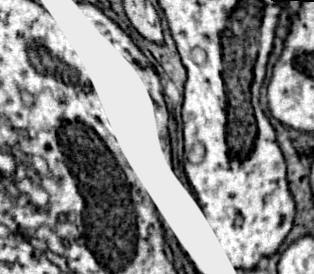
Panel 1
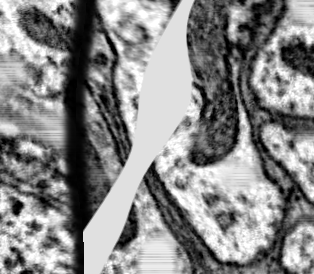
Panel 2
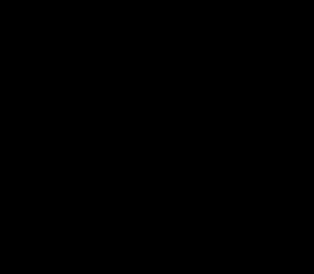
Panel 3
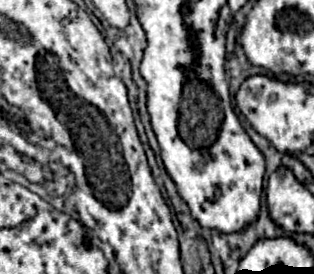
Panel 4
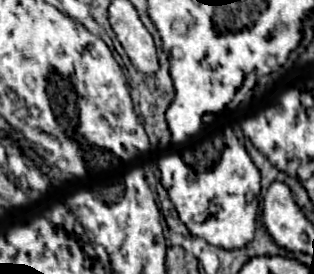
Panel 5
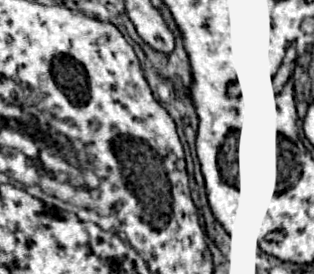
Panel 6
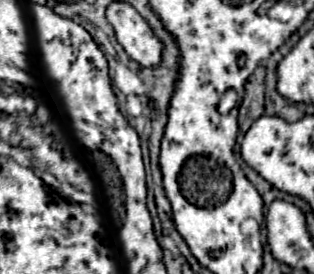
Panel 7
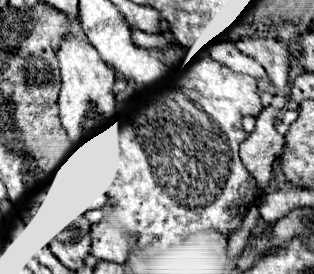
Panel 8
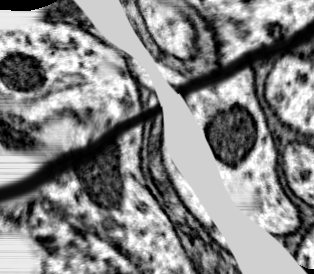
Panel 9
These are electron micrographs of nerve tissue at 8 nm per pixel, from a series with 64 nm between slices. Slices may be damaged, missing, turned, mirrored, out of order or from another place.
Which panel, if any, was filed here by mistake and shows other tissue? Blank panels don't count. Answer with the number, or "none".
8

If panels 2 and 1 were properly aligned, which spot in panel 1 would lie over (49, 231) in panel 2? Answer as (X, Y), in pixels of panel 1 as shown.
(31, 264)

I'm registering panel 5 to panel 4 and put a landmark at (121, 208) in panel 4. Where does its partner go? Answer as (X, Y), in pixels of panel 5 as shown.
(111, 207)

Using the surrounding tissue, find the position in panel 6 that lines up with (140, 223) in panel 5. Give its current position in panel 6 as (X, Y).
(184, 243)

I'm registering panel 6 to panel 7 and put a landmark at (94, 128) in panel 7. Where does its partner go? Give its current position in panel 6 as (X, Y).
(137, 121)

